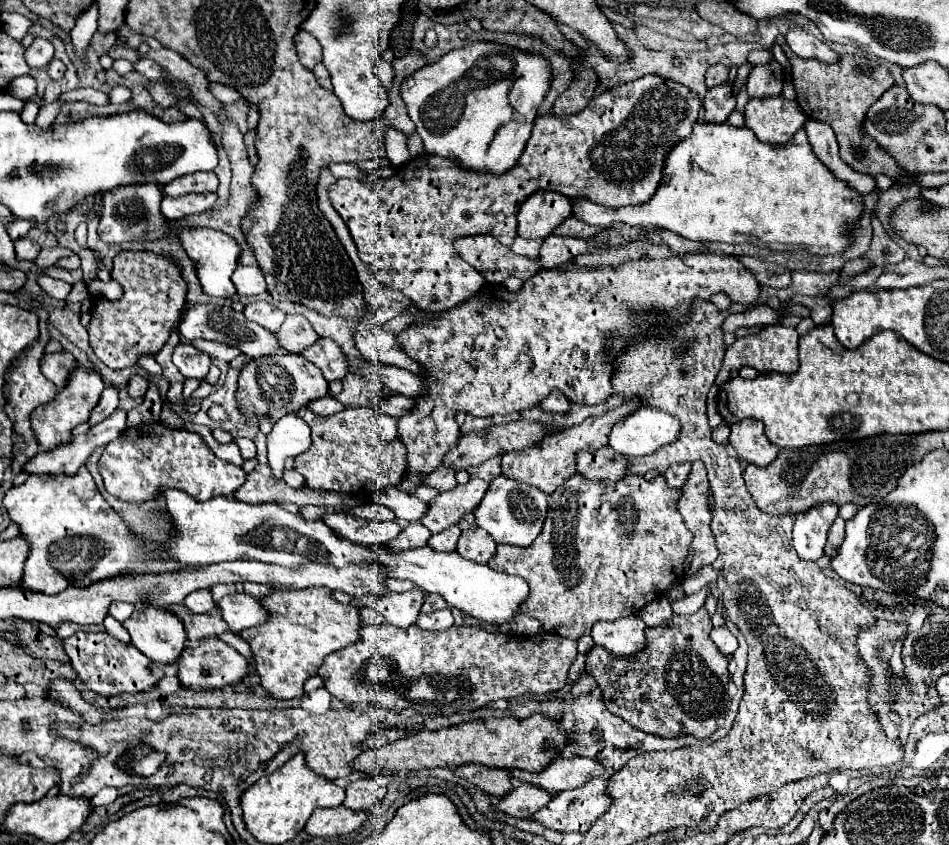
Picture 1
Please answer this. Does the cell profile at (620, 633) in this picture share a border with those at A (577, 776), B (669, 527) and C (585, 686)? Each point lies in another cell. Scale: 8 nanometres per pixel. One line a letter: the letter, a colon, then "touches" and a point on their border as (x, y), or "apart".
A: apart
B: touches (612, 620)
C: apart

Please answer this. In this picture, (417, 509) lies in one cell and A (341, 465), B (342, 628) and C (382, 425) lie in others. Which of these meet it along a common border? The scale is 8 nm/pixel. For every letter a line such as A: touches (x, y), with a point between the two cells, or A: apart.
A: touches (383, 490)
B: apart
C: apart

